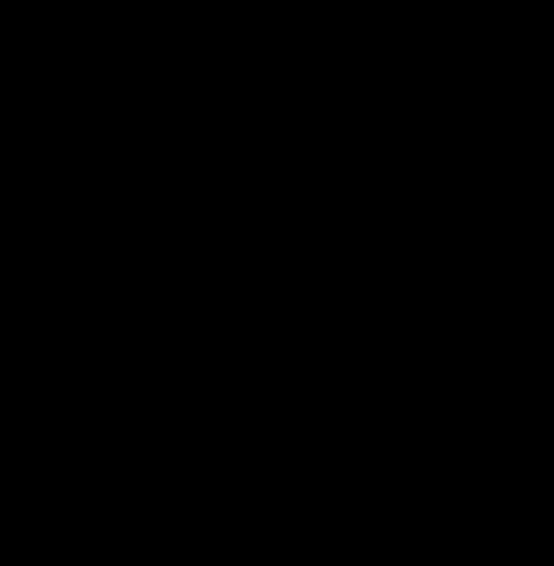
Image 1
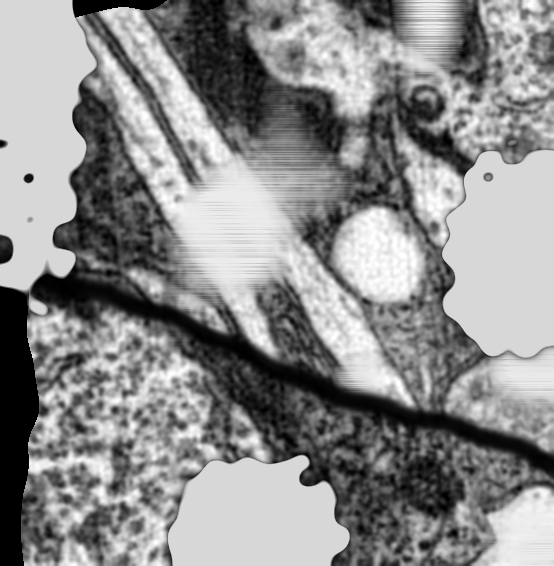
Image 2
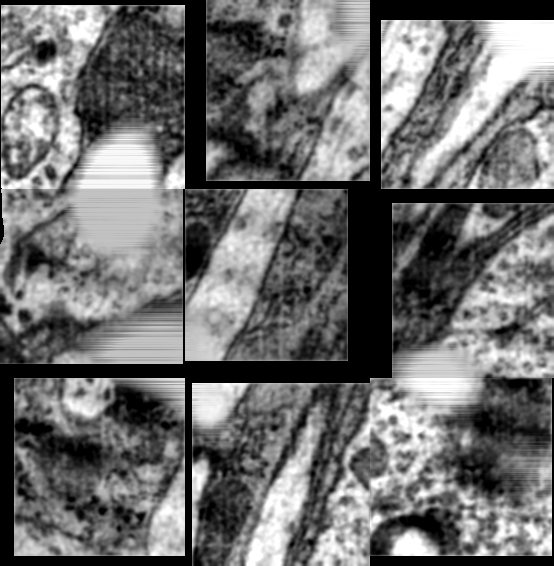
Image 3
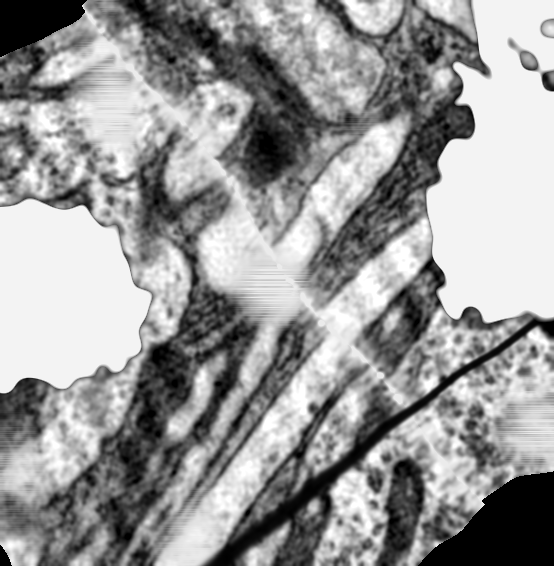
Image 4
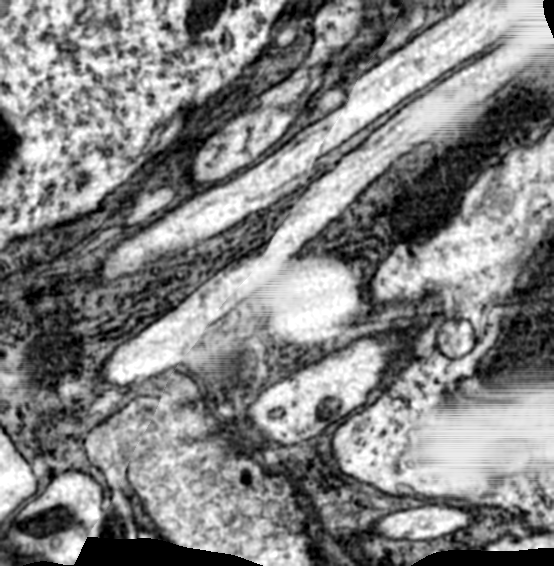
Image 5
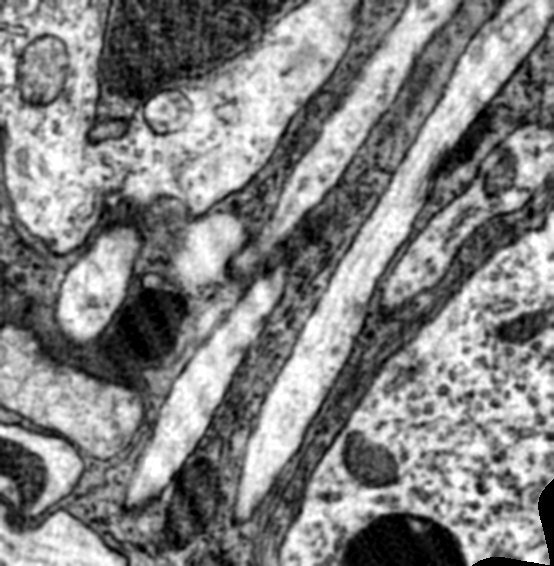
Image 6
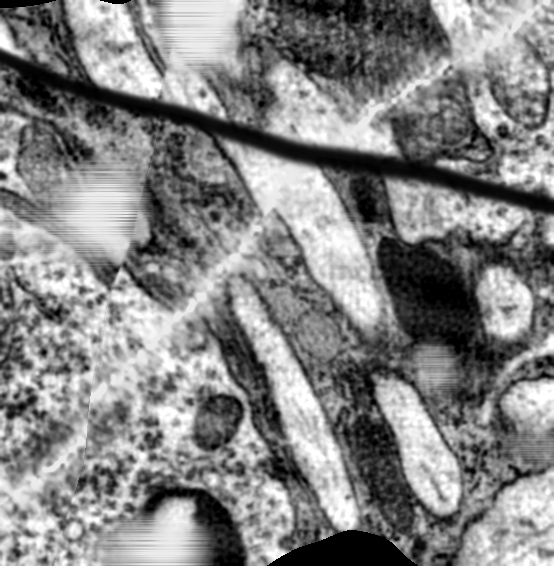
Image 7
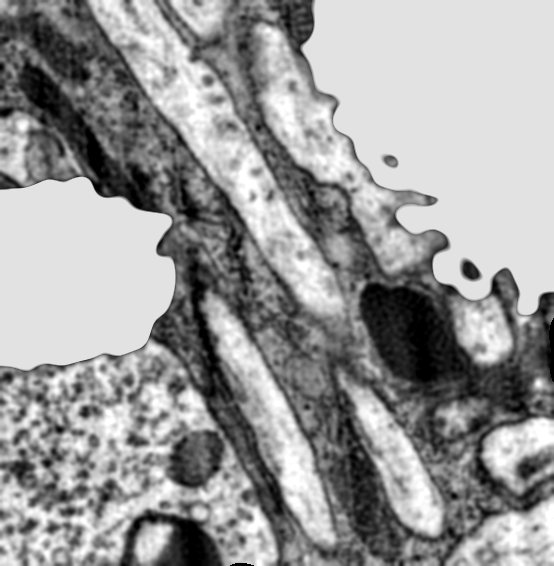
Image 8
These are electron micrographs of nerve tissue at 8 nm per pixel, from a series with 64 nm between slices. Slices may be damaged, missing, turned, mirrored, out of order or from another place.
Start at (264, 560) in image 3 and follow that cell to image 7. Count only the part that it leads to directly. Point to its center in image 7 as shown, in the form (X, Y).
(301, 417)

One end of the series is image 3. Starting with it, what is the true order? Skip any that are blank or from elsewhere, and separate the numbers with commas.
3, 7, 8, 6, 4, 5, 2

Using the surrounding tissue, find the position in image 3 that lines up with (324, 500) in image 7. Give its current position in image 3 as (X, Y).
(280, 555)

